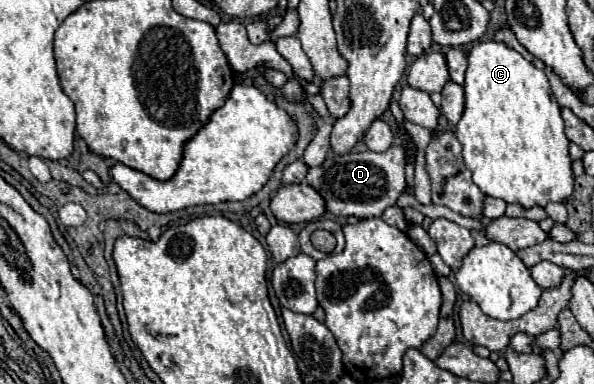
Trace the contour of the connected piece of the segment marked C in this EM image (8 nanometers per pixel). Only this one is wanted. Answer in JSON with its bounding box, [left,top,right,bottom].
[456,42,574,208]

